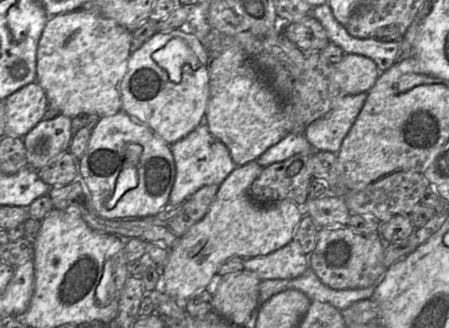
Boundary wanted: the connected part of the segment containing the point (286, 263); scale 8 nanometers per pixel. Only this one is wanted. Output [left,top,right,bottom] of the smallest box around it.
[243,241,309,280]

